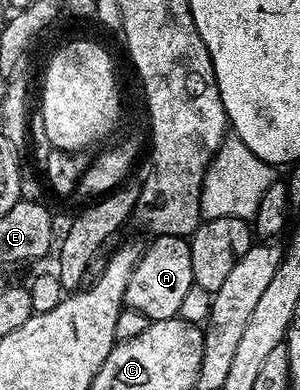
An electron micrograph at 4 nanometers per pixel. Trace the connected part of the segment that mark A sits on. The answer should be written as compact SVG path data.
M155 236L152 244L142 249L137 266L131 272L129 286L123 295L126 307L133 310L141 310L152 320L168 320L179 315L181 302L189 294L189 290L194 285L193 262L191 261L191 245L181 236Z

